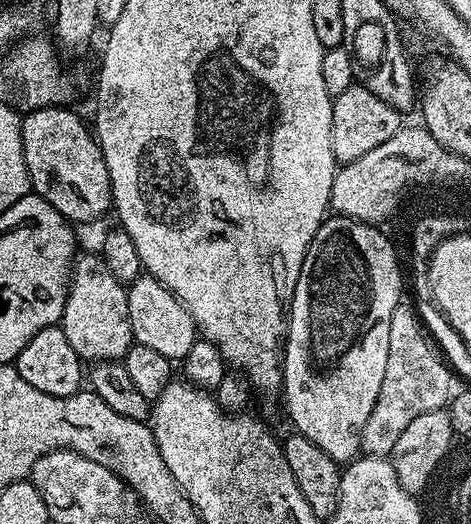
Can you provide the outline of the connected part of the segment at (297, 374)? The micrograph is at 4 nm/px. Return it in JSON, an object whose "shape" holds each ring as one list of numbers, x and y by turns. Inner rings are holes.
{"shape":[[331,214,323,219,320,229,316,229,316,237,308,245,308,253,304,257,304,265,300,269,300,277,296,281,294,296,290,299,288,308,288,322,286,324,286,338,282,353,282,390,286,395,286,415,294,422,293,430,297,434,308,437,312,445,320,445,328,457,332,457,345,465,359,454,362,446,362,430,368,425,368,417,372,415,372,405,376,405,376,397,380,397,380,385,384,385,384,368,388,366,388,329,392,321,392,313,396,305,403,302,402,295,402,267,398,264,398,255,390,244,388,236,375,224,362,223,347,215]]}

